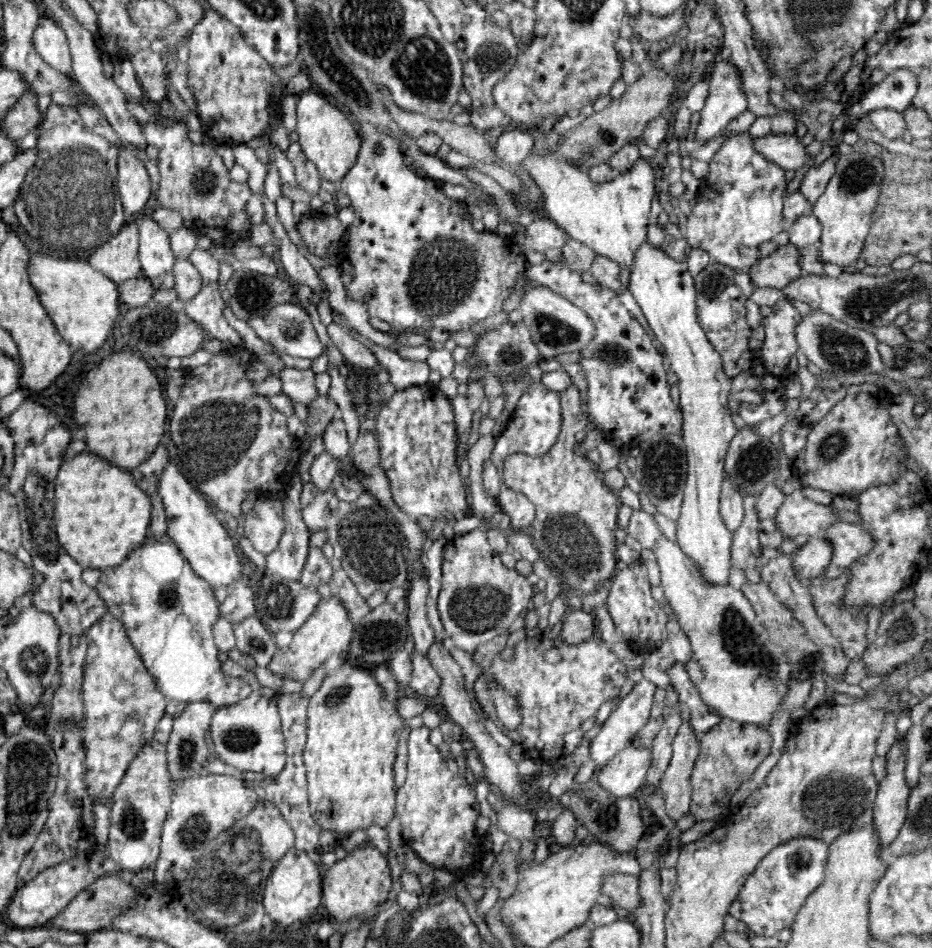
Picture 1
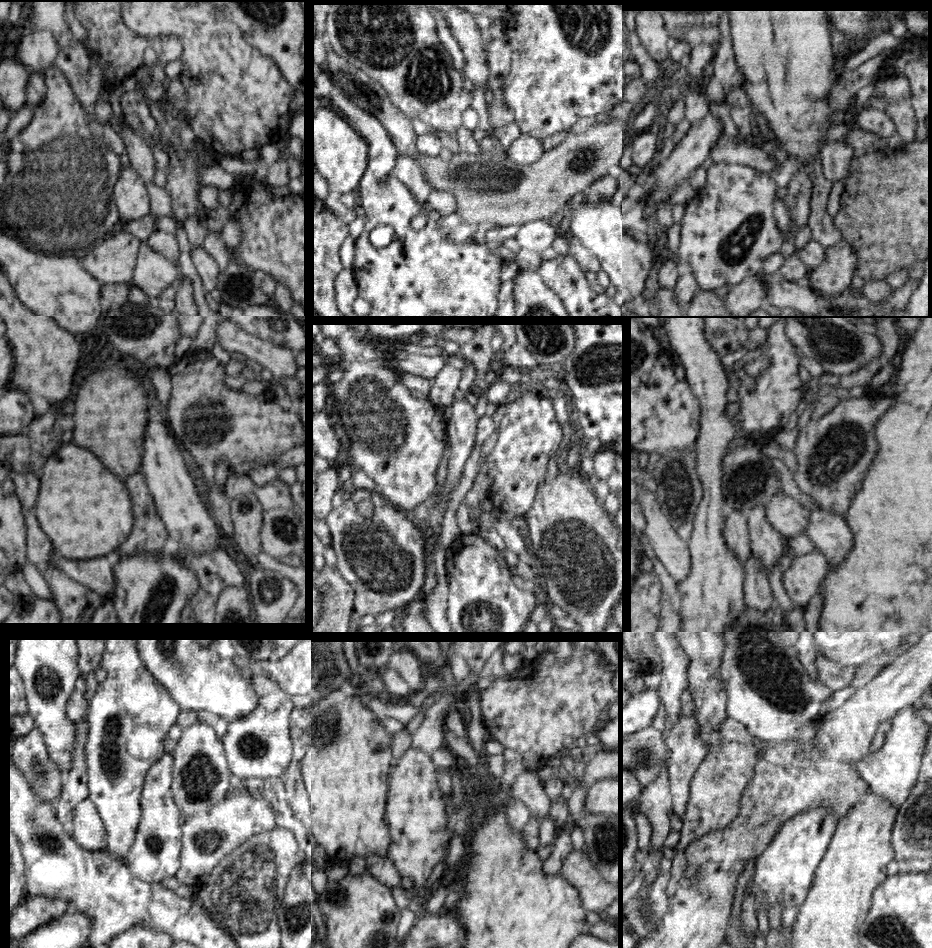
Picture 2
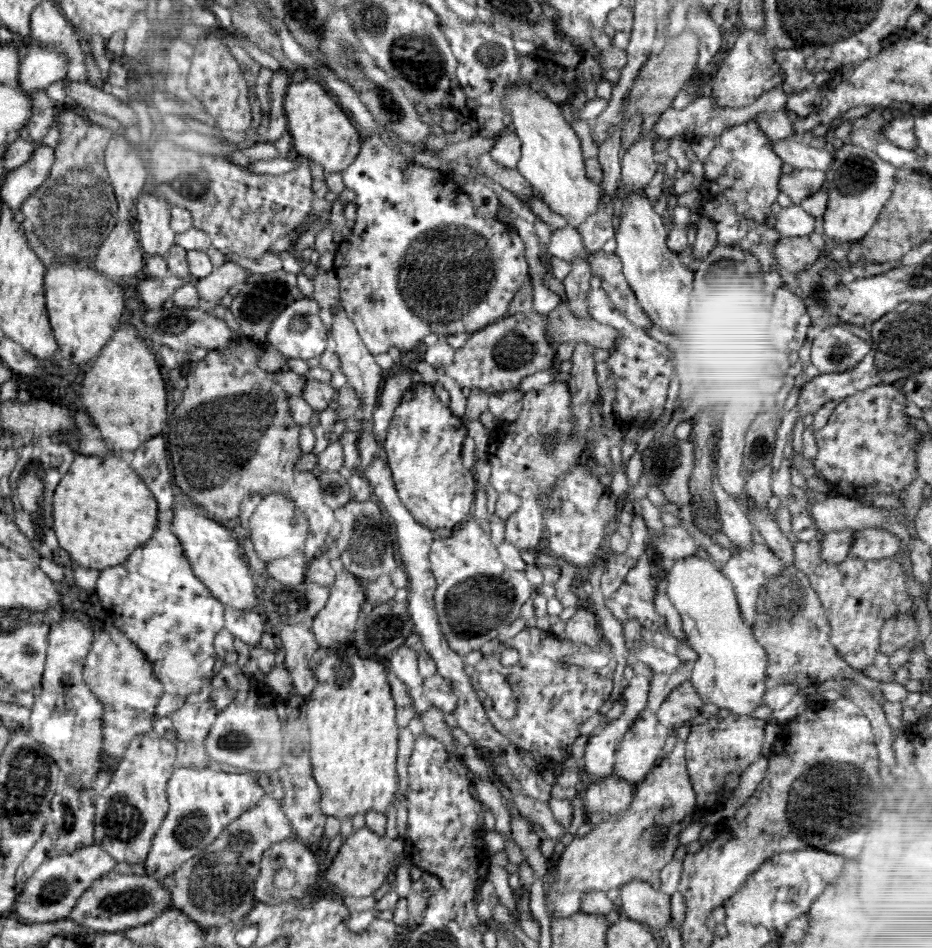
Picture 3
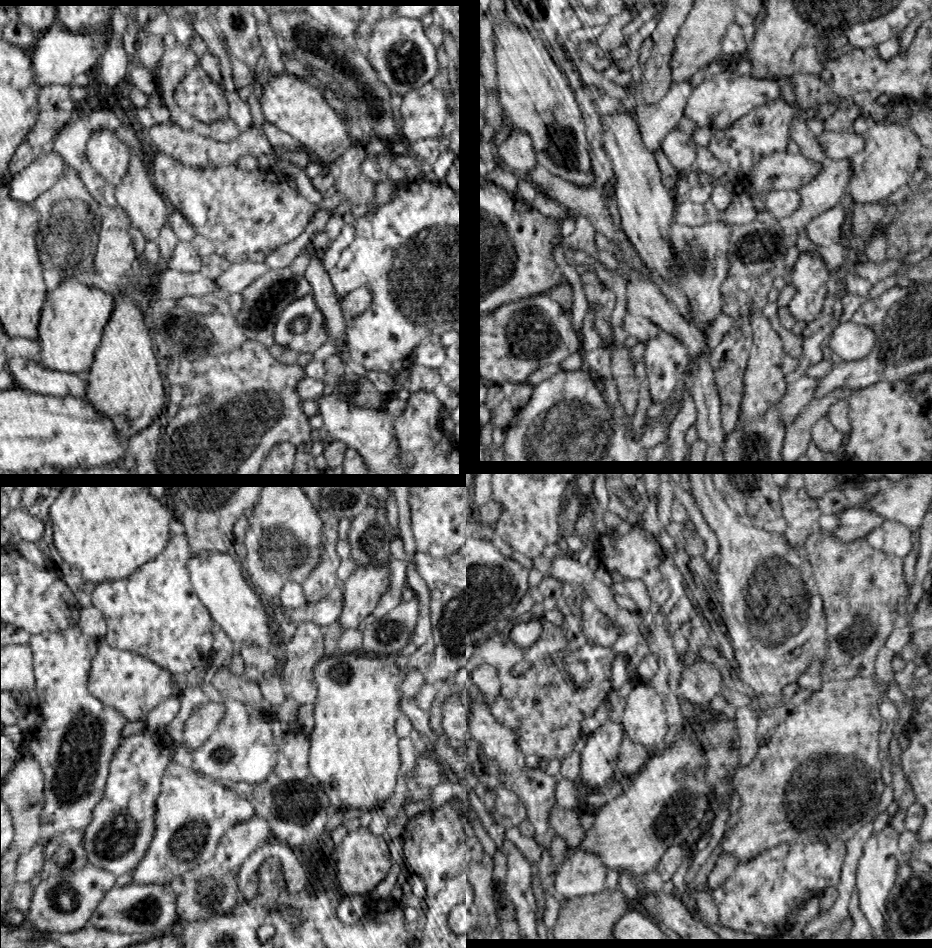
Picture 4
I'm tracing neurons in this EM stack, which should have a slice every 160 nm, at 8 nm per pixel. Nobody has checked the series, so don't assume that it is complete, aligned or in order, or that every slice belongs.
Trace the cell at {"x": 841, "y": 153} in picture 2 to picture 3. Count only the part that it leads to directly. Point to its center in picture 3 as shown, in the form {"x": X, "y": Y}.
{"x": 799, "y": 184}

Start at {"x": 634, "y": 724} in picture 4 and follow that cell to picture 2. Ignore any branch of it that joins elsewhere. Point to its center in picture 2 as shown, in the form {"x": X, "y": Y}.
{"x": 611, "y": 796}

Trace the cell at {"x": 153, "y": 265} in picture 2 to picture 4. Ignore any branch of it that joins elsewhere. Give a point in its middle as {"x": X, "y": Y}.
{"x": 147, "y": 210}

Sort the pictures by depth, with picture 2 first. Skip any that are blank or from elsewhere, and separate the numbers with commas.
2, 1, 3, 4

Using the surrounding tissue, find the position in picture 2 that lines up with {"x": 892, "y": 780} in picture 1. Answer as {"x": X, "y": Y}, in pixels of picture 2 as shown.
{"x": 893, "y": 779}

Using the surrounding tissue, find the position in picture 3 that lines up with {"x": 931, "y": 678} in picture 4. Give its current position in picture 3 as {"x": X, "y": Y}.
{"x": 931, "y": 687}

